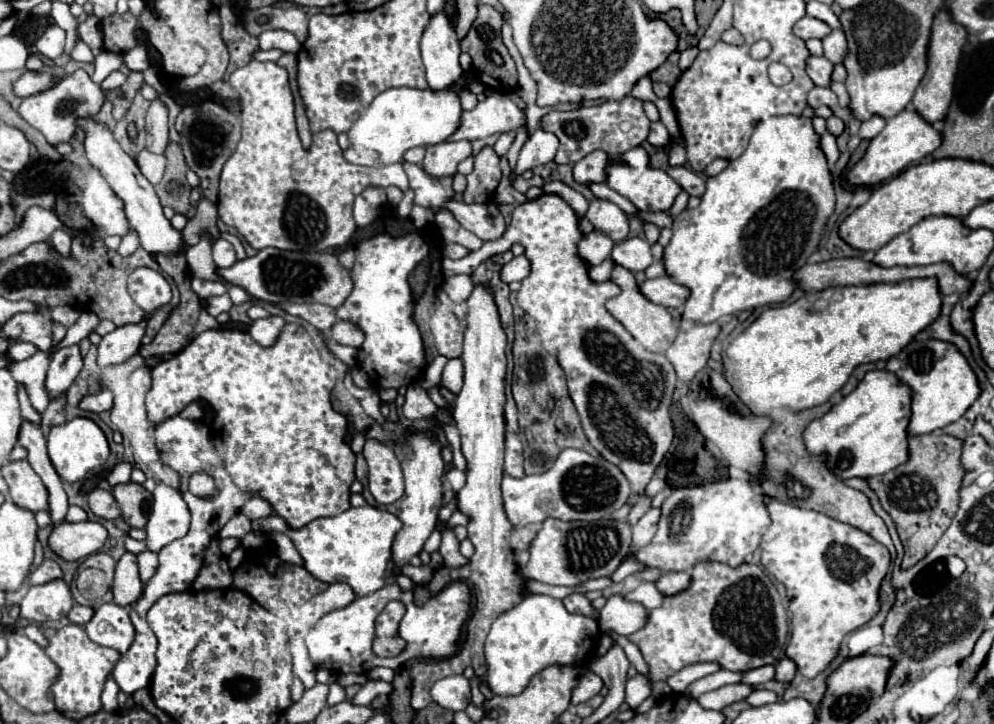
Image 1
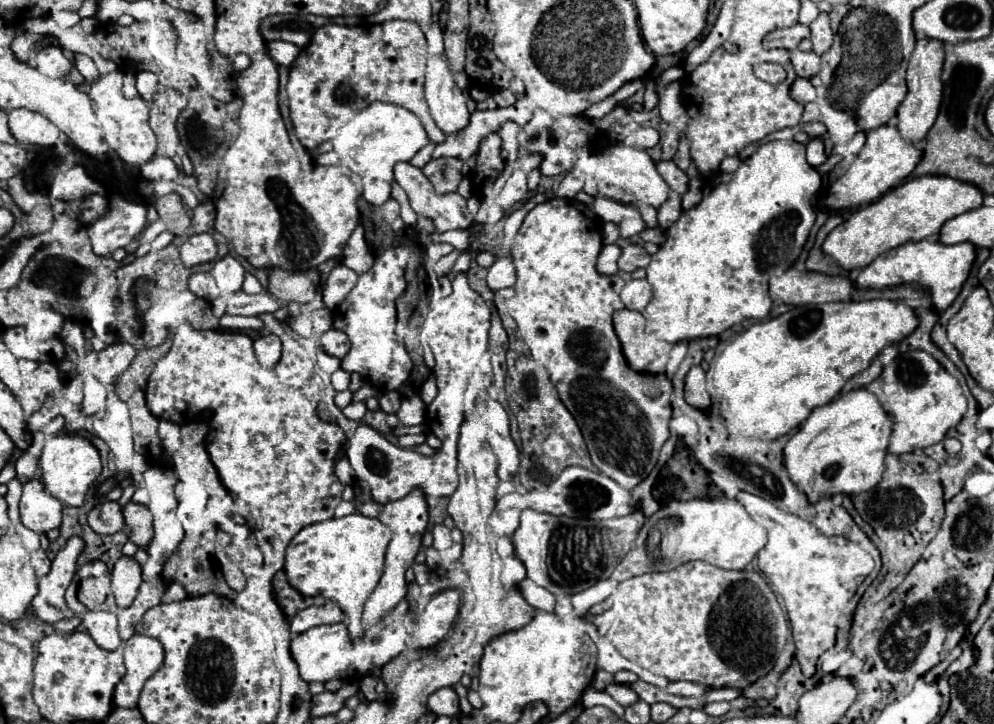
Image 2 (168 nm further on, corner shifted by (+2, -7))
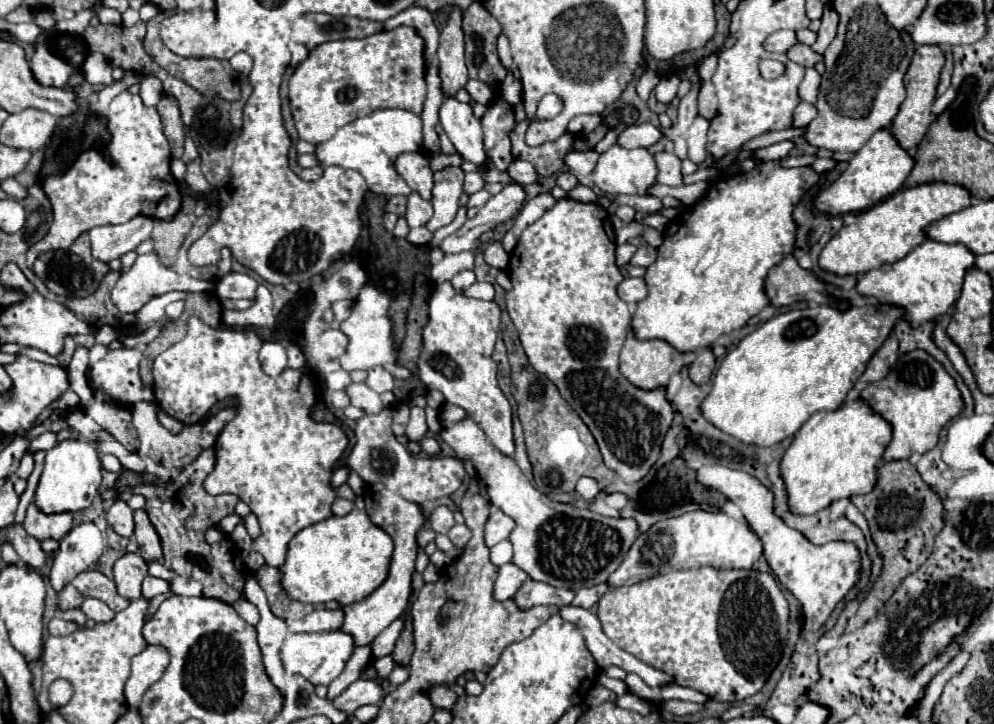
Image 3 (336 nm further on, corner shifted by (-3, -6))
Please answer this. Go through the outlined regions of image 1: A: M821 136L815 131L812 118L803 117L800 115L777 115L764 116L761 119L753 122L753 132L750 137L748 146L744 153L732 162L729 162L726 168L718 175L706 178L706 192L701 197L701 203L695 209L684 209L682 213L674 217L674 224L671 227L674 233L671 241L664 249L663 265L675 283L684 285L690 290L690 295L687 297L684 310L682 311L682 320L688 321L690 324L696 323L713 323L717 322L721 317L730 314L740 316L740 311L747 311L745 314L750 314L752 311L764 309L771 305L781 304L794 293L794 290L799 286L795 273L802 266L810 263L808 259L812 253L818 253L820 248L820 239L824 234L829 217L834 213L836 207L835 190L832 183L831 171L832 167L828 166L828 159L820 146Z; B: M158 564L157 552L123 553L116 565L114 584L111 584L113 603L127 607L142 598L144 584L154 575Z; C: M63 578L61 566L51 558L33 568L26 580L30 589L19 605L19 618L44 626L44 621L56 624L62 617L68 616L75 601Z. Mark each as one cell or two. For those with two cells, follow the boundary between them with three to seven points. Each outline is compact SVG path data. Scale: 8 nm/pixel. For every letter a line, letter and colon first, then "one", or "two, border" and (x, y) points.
A: one
B: two, border (137, 554), (138, 574), (143, 584)
C: two, border (62, 579), (56, 578), (29, 586)

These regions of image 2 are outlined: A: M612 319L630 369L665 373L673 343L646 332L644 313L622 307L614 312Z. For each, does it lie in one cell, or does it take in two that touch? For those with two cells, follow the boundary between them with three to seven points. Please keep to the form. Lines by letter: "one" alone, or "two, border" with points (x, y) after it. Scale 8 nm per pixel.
A: one

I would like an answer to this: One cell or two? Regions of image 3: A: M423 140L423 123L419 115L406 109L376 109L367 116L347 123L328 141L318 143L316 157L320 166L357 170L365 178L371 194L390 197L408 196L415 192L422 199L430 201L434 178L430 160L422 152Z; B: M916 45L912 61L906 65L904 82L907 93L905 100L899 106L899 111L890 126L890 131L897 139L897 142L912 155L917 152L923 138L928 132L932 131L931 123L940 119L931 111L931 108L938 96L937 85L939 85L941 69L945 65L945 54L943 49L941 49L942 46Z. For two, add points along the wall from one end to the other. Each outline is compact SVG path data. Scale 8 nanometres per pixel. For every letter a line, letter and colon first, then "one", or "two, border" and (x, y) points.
A: two, border (421, 152), (403, 152), (393, 164), (396, 172), (412, 191)
B: one

